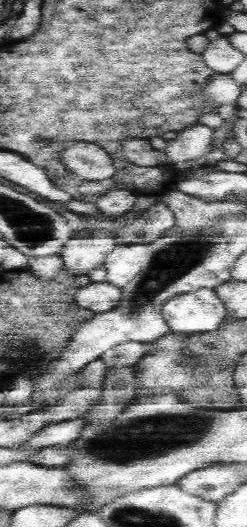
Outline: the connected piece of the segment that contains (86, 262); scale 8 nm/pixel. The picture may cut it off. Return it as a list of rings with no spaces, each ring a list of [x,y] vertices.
[[[96,232],[94,236],[74,236],[64,252],[60,254],[64,258],[64,272],[68,274],[90,274],[92,270],[98,270],[104,266],[110,252],[120,242],[116,242],[108,232]]]

